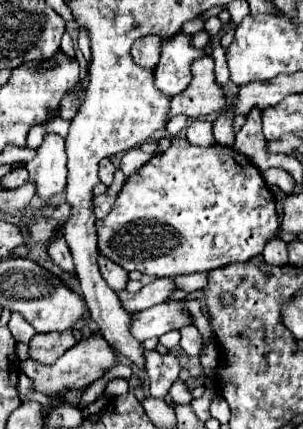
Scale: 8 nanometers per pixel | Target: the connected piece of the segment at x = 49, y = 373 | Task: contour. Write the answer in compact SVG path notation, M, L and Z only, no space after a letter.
M93 334L91 338L83 338L73 348L69 348L53 366L43 366L39 362L25 360L21 362L21 370L25 370L25 374L33 380L35 392L55 396L61 390L79 390L93 384L97 378L103 376L105 370L109 370L115 364L117 364L117 354L111 350L111 346L105 342L101 334Z

